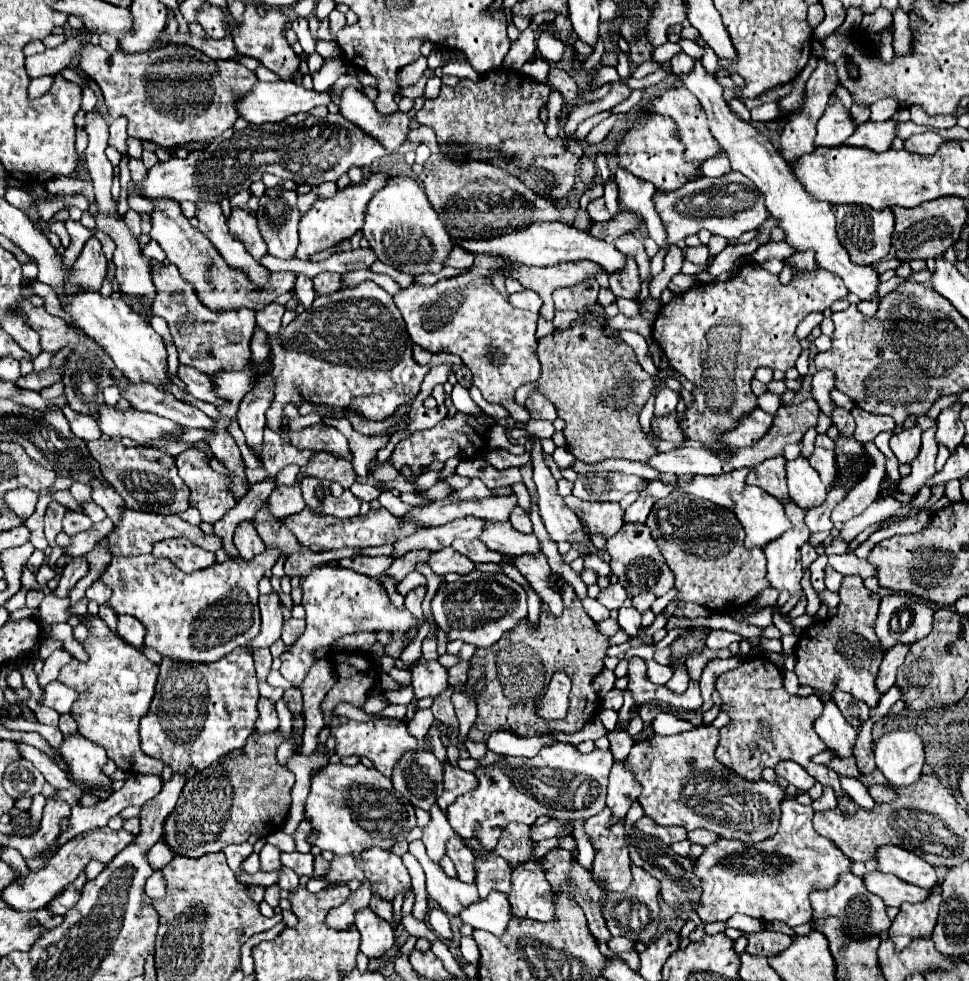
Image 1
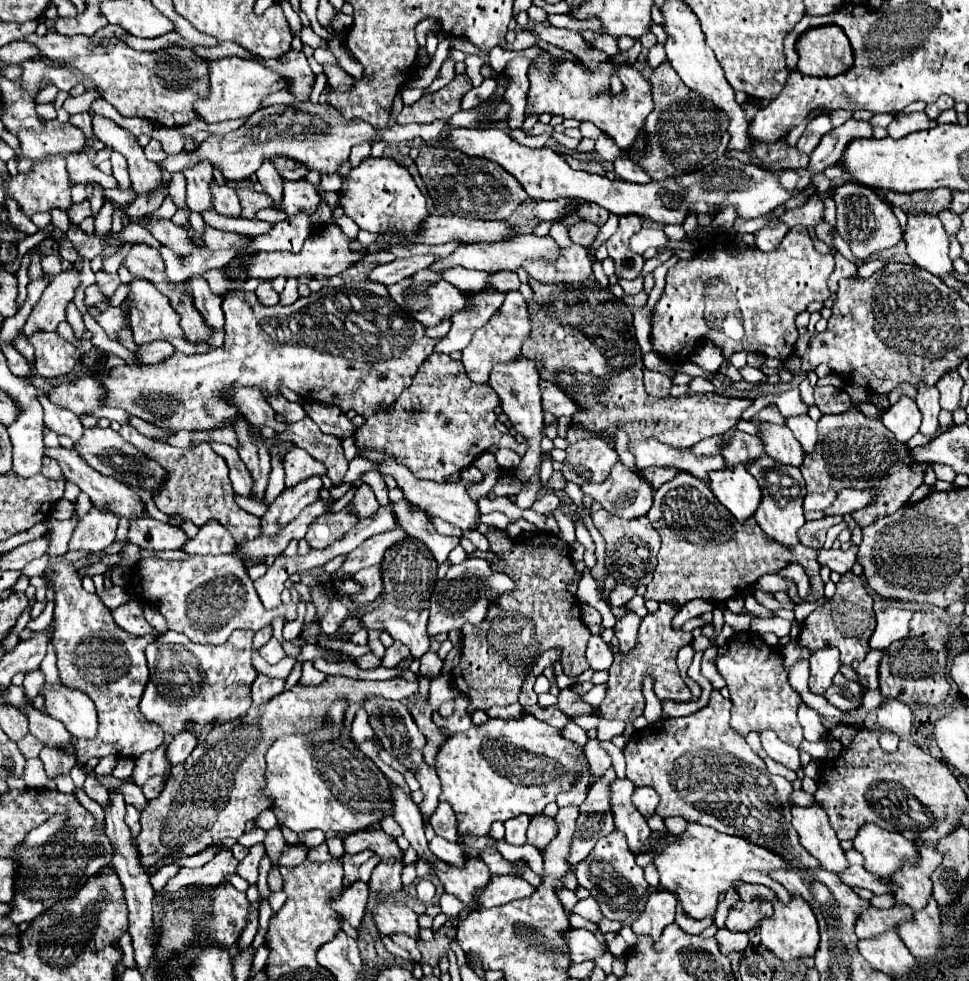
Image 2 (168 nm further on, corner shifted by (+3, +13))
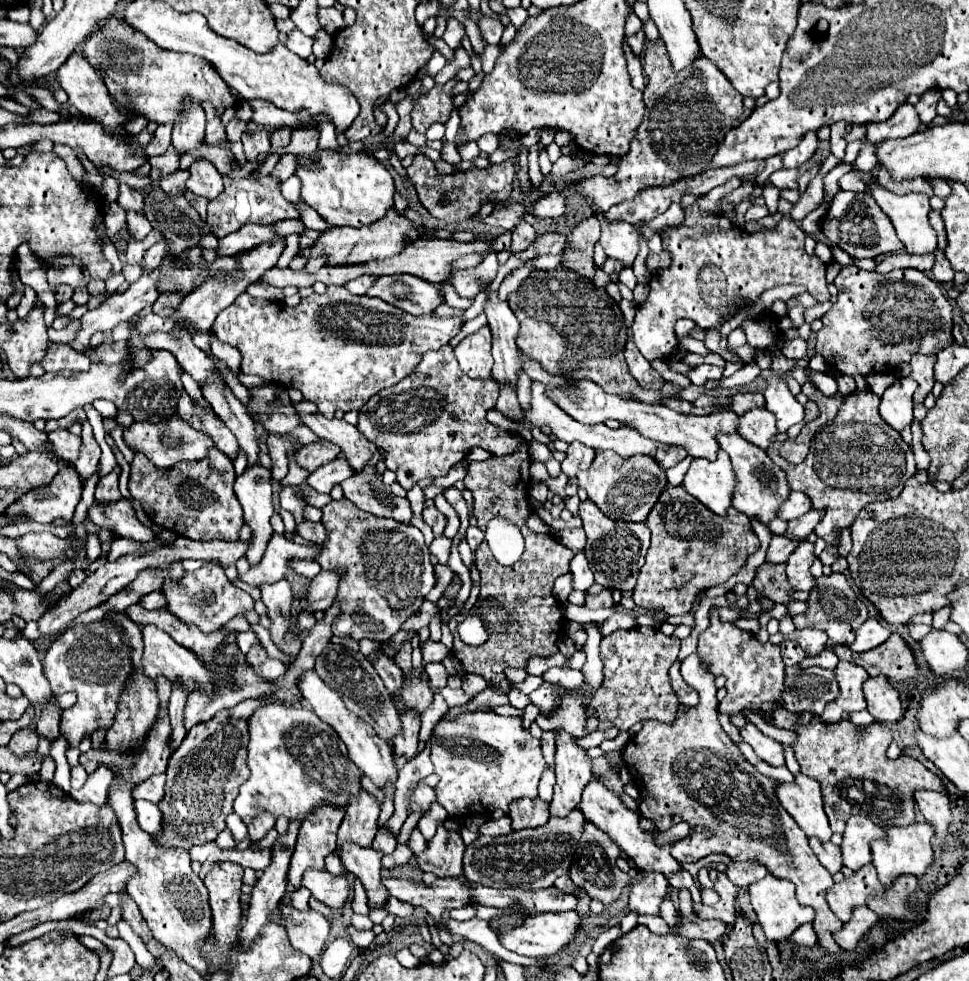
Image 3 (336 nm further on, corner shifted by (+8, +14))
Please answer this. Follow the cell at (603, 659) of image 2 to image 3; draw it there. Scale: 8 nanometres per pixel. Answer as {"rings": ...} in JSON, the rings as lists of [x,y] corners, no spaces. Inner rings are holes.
{"rings":[[[551,667],[541,678],[545,682],[551,682],[555,686],[563,686],[565,690],[569,690],[569,688],[577,688],[585,680],[585,674],[579,668]]]}

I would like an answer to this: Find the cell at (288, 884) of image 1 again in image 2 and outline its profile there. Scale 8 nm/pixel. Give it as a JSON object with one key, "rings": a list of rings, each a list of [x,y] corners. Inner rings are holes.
{"rings":[[[274,827],[274,829],[266,831],[264,847],[266,847],[268,857],[272,859],[272,865],[276,865],[280,853],[282,853],[282,849],[284,849],[284,845],[286,845],[286,841],[284,841],[284,837],[282,837],[282,833],[280,833],[280,827]]]}

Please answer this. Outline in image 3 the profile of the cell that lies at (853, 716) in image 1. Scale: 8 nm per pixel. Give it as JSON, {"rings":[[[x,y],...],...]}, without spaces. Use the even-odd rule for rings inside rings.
{"rings":[[[791,666],[787,668],[785,682],[785,686],[789,686],[789,694],[785,694],[785,708],[791,712],[811,710],[815,714],[823,714],[823,708],[839,694],[835,672],[821,666],[811,666],[807,670]]]}

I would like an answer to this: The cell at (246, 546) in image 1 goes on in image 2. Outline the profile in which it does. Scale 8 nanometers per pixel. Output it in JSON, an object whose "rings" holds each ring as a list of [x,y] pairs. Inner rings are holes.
{"rings":[[[122,425],[118,431],[130,445],[138,447],[148,459],[154,459],[164,471],[166,471],[166,487],[158,491],[158,495],[152,495],[156,507],[166,515],[180,515],[184,521],[192,521],[196,527],[206,525],[208,521],[222,523],[230,535],[240,543],[248,539],[256,539],[262,531],[258,531],[260,519],[240,509],[234,501],[236,493],[232,489],[226,461],[212,451],[208,443],[202,443],[198,447],[188,449],[176,449],[166,443],[158,443],[150,437],[140,435],[134,427]]]}

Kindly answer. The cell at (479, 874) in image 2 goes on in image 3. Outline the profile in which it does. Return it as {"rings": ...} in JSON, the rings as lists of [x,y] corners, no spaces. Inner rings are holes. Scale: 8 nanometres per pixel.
{"rings":[[[443,824],[437,826],[437,834],[429,840],[429,848],[417,856],[417,864],[423,872],[433,872],[439,878],[463,876],[465,844],[459,834],[447,832]]]}

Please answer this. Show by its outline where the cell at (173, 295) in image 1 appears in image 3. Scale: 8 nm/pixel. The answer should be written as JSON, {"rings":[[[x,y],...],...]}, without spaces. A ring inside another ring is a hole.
{"rings":[[[127,212],[127,228],[129,228],[129,234],[133,236],[133,240],[145,240],[147,234],[151,232],[149,220],[135,212]]]}

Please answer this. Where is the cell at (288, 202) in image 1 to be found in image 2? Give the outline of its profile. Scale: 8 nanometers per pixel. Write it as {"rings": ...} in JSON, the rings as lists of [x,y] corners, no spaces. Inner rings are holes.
{"rings":[[[264,159],[262,167],[256,171],[256,175],[258,175],[258,181],[260,181],[260,185],[264,187],[264,191],[266,191],[276,203],[280,203],[280,199],[282,199],[282,177],[278,175],[276,167],[272,165],[272,161],[270,161],[270,159]]]}

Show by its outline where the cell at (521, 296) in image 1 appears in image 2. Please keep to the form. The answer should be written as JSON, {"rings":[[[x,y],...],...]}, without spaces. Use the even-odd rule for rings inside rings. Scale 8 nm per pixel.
{"rings":[[[498,271],[498,273],[492,273],[486,281],[486,287],[484,289],[498,289],[498,291],[514,291],[520,287],[520,281],[518,281],[518,275],[514,271]]]}

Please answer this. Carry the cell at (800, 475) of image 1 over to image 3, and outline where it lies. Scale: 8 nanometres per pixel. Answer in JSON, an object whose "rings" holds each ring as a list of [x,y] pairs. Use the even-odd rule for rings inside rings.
{"rings":[[[751,408],[745,416],[739,418],[739,428],[741,436],[761,450],[767,450],[779,434],[773,414],[769,414],[765,408]]]}

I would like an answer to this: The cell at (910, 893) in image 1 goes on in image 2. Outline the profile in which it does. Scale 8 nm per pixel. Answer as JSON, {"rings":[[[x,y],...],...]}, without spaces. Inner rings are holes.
{"rings":[[[848,849],[848,851],[846,851],[846,861],[848,861],[848,867],[846,867],[846,871],[842,871],[842,875],[840,875],[842,883],[846,883],[846,885],[850,885],[850,887],[870,889],[870,891],[874,891],[876,895],[896,889],[890,879],[878,879],[878,877],[874,877],[870,871],[866,871],[866,869],[864,869],[864,859],[862,859],[862,855],[860,855],[858,851]]]}

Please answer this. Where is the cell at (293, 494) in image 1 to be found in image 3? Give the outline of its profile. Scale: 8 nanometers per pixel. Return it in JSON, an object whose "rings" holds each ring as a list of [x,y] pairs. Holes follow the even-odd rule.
{"rings":[[[315,442],[315,444],[307,444],[307,446],[301,446],[301,450],[295,452],[295,462],[307,470],[307,472],[313,472],[321,466],[325,466],[325,462],[331,462],[335,460],[339,454],[337,446],[333,446],[331,442]]]}

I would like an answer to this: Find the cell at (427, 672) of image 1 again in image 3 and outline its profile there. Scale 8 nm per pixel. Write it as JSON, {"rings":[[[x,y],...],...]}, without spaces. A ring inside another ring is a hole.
{"rings":[[[347,498],[331,500],[323,508],[321,522],[327,528],[327,540],[323,542],[323,552],[315,560],[323,566],[323,570],[335,570],[335,568],[345,570],[345,578],[341,580],[339,594],[335,598],[335,602],[341,602],[343,610],[341,610],[341,618],[337,618],[337,622],[333,624],[333,634],[339,638],[351,636],[353,640],[371,638],[371,640],[387,642],[395,632],[401,630],[401,624],[407,618],[417,614],[421,602],[437,582],[431,566],[431,554],[423,540],[421,530],[411,524],[399,524],[393,522],[391,518],[379,518],[369,512],[363,512]]]}

